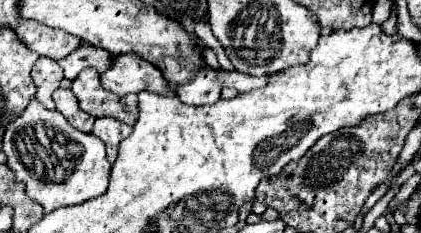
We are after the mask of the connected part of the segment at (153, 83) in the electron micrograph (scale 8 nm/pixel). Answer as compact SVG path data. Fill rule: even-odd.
M135 53L111 57L109 69L101 73L101 83L103 87L107 87L107 91L115 91L117 95L139 93L139 91L173 95L161 71L157 67L151 67L151 63L147 63Z

